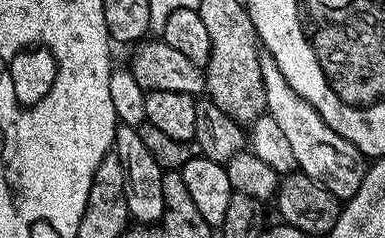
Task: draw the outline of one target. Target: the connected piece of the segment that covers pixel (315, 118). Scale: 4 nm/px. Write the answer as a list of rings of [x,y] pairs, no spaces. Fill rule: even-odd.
[[[260,54],[259,60],[261,81],[265,81],[266,114],[271,115],[273,121],[277,121],[277,125],[281,125],[281,133],[285,133],[285,138],[289,140],[294,166],[302,174],[313,177],[313,181],[325,185],[325,189],[329,189],[329,193],[333,193],[336,199],[351,199],[357,193],[357,189],[361,189],[369,166],[368,160],[357,149],[357,145],[345,141],[345,137],[333,133],[333,129],[325,125],[321,113],[317,113],[317,109],[313,109],[313,105],[309,105],[309,101],[305,101],[305,97],[301,97],[297,89],[289,85],[289,81],[285,81],[284,74],[271,55]]]

